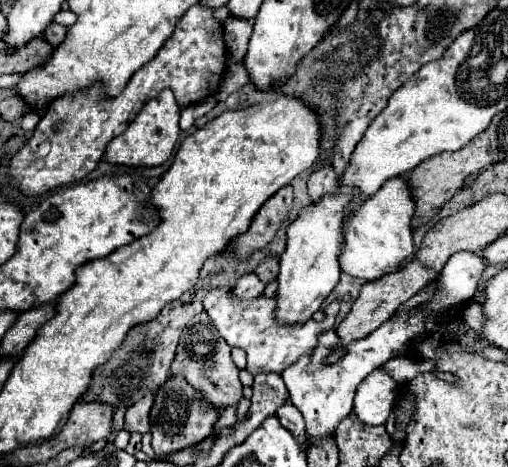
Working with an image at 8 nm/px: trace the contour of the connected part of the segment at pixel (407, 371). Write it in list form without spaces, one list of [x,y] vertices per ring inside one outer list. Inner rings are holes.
[[[398,357],[398,359],[390,359],[390,363],[382,365],[380,369],[388,371],[396,383],[402,383],[402,381],[410,381],[414,379],[414,375],[419,375],[428,371],[435,370],[435,362],[427,360],[423,362],[413,362],[406,357]]]

